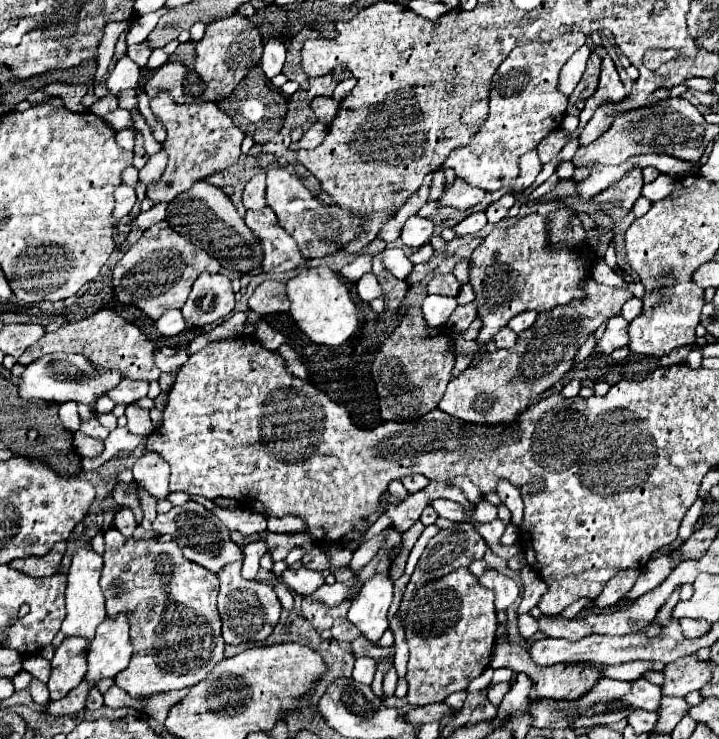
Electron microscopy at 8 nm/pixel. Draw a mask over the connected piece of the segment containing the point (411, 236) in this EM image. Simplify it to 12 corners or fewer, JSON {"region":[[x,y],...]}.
{"region":[[419,215],[407,219],[401,241],[407,247],[429,243],[435,223]]}

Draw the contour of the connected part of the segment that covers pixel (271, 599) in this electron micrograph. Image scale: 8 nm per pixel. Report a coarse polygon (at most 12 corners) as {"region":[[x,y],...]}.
{"region":[[225,565],[219,615],[227,645],[267,639],[281,603],[267,583]]}

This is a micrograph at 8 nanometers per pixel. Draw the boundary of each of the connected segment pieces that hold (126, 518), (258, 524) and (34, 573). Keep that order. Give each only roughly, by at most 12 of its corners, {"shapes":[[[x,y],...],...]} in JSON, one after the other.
{"shapes":[[[127,507],[115,513],[113,525],[125,537],[137,529],[133,511]],[[195,497],[229,531],[253,535],[267,531],[267,517],[251,509],[221,509]],[[67,543],[49,555],[15,559],[11,567],[31,577],[59,571]]]}

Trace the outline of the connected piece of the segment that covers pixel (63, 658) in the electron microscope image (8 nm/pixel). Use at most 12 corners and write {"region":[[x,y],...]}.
{"region":[[65,637],[51,659],[51,699],[63,699],[87,671],[89,641]]}

